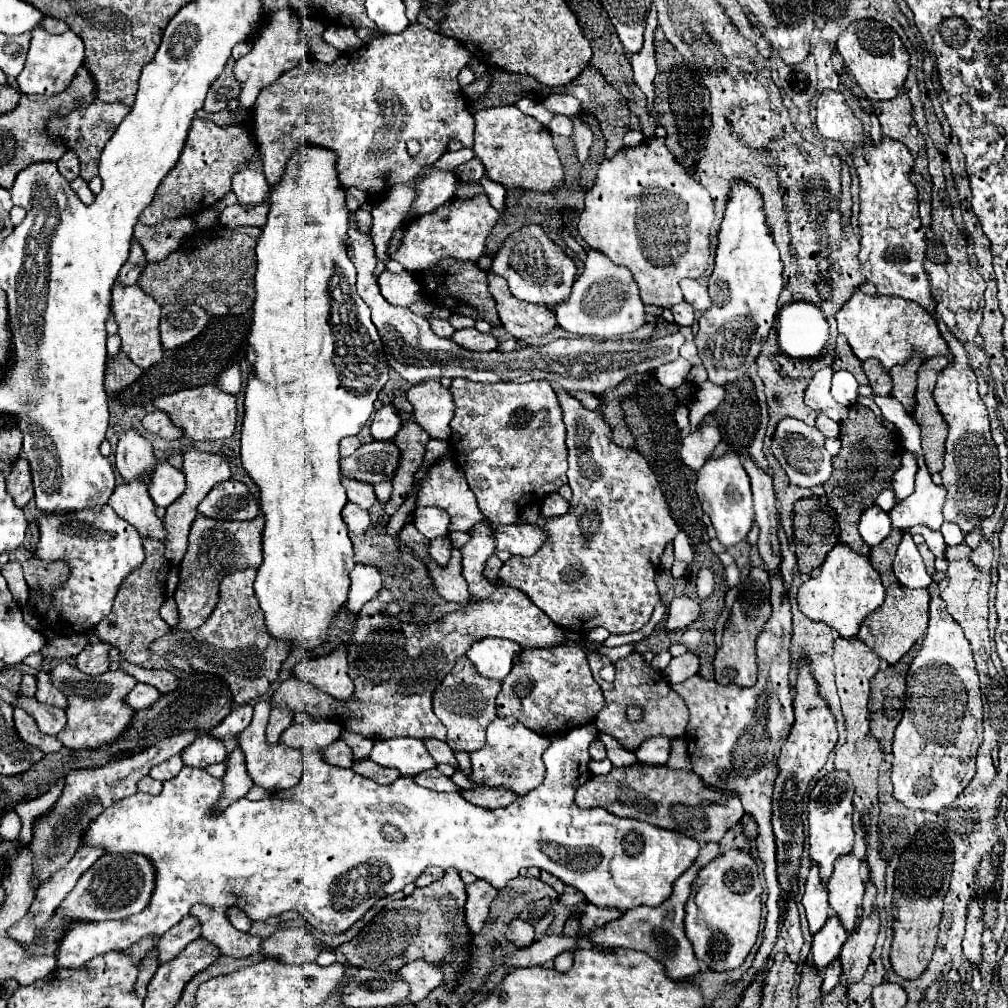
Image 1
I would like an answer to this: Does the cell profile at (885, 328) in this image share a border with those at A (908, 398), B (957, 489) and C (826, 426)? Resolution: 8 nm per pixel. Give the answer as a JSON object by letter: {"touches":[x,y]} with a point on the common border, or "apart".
{"A":{"touches":[906,362]},"B":{"touches":[946,342]},"C":"apart"}

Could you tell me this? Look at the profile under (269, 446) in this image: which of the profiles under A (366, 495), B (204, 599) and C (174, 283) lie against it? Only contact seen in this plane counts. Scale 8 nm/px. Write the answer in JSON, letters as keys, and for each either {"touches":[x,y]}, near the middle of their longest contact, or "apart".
{"A":{"touches":[344,488]},"B":{"touches":[261,539]},"C":{"touches":[254,273]}}

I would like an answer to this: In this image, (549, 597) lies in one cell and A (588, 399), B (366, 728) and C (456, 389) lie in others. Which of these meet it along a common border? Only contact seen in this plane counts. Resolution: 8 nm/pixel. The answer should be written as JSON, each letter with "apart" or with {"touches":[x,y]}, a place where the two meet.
{"A":{"touches":[580,402]},"B":{"touches":[531,602]},"C":{"touches":[565,436]}}

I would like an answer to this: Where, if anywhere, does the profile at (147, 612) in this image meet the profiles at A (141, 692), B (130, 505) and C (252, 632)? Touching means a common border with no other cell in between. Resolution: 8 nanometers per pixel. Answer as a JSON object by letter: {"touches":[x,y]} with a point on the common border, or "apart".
{"A":"apart","B":{"touches":[154,539]},"C":{"touches":[164,621]}}

